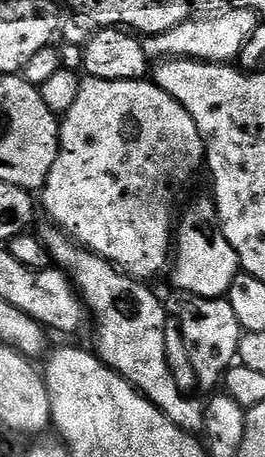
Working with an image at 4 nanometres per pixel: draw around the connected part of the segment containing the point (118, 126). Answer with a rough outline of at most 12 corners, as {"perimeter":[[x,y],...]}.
{"perimeter":[[87,77],[48,220],[132,279],[172,262],[197,125],[147,79]]}

